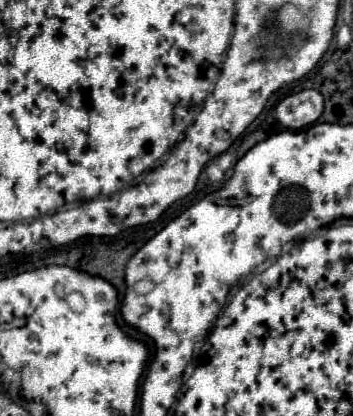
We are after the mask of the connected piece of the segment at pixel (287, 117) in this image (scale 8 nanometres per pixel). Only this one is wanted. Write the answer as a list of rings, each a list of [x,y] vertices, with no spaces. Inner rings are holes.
[[[302,90],[298,94],[286,96],[276,106],[276,118],[290,130],[302,130],[320,118],[322,104],[324,100],[318,90]]]

